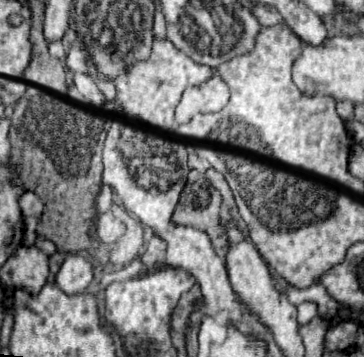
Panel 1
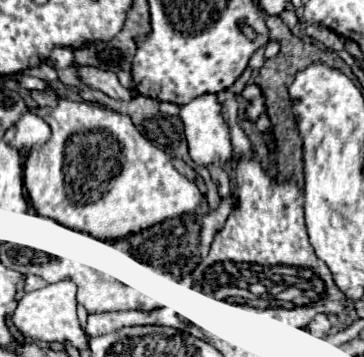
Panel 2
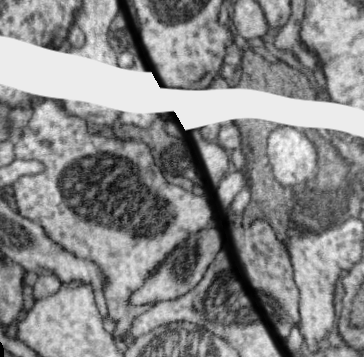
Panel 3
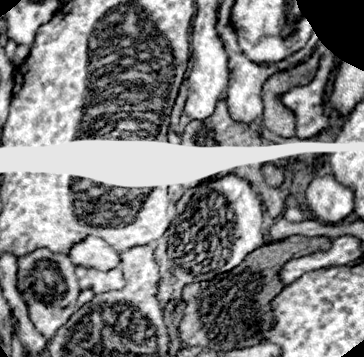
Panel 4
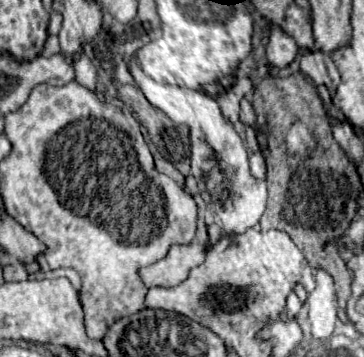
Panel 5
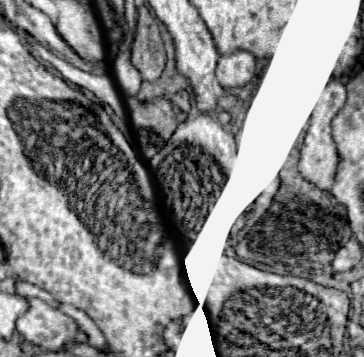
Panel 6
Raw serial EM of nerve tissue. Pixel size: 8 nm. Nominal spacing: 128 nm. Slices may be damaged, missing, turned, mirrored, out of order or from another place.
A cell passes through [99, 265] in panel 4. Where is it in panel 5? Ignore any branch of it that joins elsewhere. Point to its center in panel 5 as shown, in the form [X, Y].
[170, 273]

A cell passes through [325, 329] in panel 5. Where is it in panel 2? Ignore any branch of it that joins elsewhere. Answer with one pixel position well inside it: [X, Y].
[346, 224]

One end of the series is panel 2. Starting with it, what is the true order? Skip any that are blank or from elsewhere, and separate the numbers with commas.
2, 3, 5, 1, 4, 6

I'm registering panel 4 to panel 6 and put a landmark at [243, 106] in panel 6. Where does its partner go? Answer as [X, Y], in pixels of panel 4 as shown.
[295, 237]

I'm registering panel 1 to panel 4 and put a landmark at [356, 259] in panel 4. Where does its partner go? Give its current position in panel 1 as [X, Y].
[16, 245]

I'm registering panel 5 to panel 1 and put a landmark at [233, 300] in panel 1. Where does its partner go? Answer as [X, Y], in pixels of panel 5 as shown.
[112, 38]

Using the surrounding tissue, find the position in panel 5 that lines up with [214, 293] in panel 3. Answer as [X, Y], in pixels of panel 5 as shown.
[199, 292]

